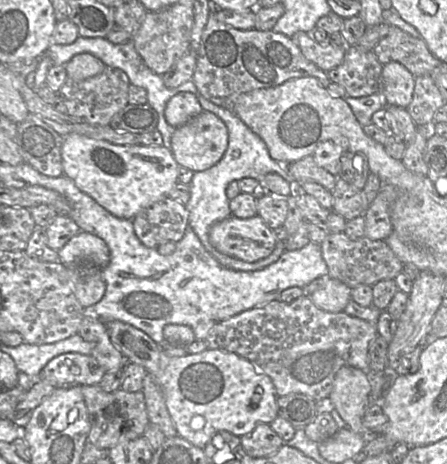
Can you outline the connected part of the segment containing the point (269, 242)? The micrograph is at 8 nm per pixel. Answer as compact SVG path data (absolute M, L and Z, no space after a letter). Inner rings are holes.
M230 215L211 227L209 240L219 252L245 262L266 258L277 243L273 230L258 215L247 219Z

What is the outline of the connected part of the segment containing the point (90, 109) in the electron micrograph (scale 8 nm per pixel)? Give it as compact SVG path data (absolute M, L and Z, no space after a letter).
M106 66L100 74L81 81L67 78L57 93L62 97L67 107L67 114L70 116L79 118L91 125L107 126L112 118L129 104L130 84L129 77L123 70Z

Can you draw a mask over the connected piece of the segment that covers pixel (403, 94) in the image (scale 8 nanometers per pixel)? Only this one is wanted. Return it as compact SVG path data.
M400 63L382 66L381 95L386 105L407 109L412 101L415 77Z

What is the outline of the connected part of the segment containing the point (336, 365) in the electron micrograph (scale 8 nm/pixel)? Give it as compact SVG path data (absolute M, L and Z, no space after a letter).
M302 295L290 303L270 301L261 307L219 321L204 341L207 349L233 352L251 361L271 379L278 397L301 393L317 401L329 396L336 373L341 367L351 366L370 373L368 348L377 335L376 326L371 323L343 311L323 311L314 305L309 296Z

